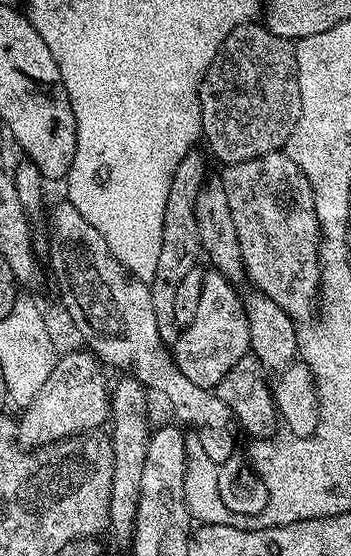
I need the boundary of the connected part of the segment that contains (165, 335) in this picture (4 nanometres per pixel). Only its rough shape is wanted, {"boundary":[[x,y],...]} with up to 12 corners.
{"boundary":[[199,150],[181,158],[165,202],[149,283],[167,346],[181,331],[173,297],[201,260],[195,203],[208,176]]}

